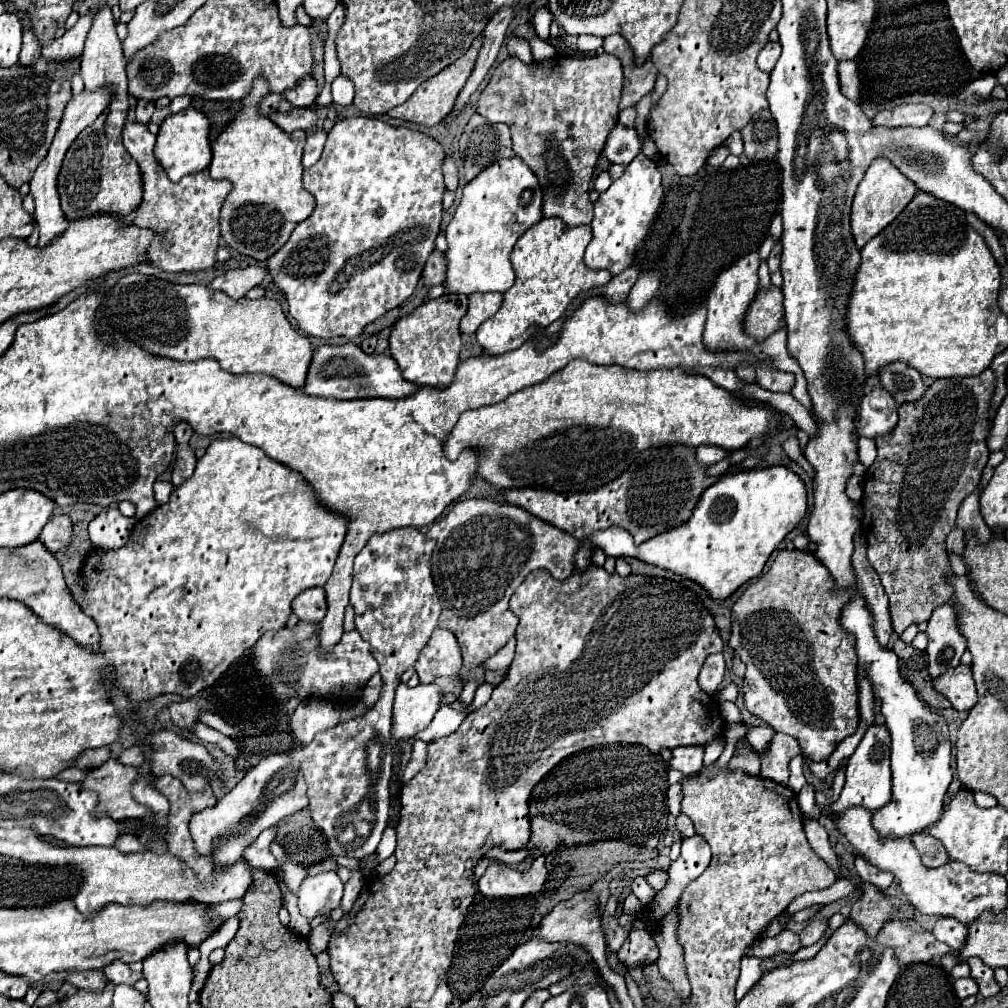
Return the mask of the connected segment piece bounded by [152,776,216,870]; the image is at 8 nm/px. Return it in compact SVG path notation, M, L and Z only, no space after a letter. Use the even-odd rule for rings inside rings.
M174 776L152 778L152 784L154 784L154 788L158 788L158 792L160 792L162 796L166 796L168 802L170 802L170 812L168 812L166 824L164 824L164 828L162 828L162 830L166 832L166 836L168 836L168 838L166 838L166 840L168 840L168 850L170 850L174 856L182 858L192 870L200 868L202 864L212 864L212 856L202 856L202 854L196 852L194 840L192 840L192 836L190 836L190 830L188 830L188 824L190 824L194 812L200 812L200 810L210 808L210 806L216 804L216 796L214 796L212 788L204 788L202 792L188 792L188 790L184 788L184 784L182 784L178 778L174 778Z

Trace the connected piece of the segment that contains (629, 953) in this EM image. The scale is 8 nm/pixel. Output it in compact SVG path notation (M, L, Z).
M633 930L616 956L618 956L618 964L626 968L648 966L658 960L658 946L650 932Z

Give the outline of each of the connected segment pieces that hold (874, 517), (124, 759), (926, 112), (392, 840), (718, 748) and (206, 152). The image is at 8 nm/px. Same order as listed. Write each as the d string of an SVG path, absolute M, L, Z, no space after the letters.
M990 368L974 378L934 380L920 400L900 406L900 418L894 432L876 440L878 456L864 476L862 532L868 540L868 562L878 572L890 600L892 630L896 634L902 634L910 624L926 622L932 616L932 610L946 604L952 596L950 584L942 578L946 572L952 572L944 542L954 526L960 504L976 490L990 456L986 432L994 382L996 376Z
M134 744L132 748L124 750L120 756L118 756L118 762L122 764L132 764L132 766L140 766L144 764L144 750L142 750L142 744Z
M902 104L896 106L894 110L882 110L876 118L876 126L888 126L888 128L898 128L898 126L926 126L932 118L934 110L926 104Z
M386 826L384 834L382 834L382 840L380 840L380 846L378 846L378 850L376 850L378 862L382 862L384 858L392 856L394 850L396 850L396 832L394 832L392 826Z
M708 744L706 754L704 754L704 766L710 766L712 762L716 762L720 758L722 750L724 750L724 744Z
M188 106L186 110L180 110L176 114L170 114L162 124L158 132L156 142L156 156L162 168L166 170L168 178L172 182L178 182L186 174L200 172L210 166L212 152L210 152L210 120L196 110L194 106Z

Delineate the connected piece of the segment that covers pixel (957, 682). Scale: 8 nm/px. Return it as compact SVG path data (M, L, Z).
M964 664L956 668L948 668L946 674L934 680L934 688L942 696L946 696L956 710L970 710L978 702L970 666L964 666Z

